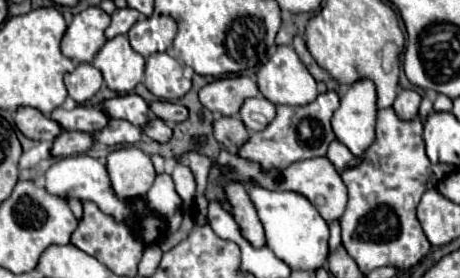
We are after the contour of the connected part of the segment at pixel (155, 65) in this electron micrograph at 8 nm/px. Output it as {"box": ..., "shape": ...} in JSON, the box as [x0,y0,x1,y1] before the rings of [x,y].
{"box":[145,53,191,101],"shape":[[[153,53],[147,59],[145,85],[163,101],[179,101],[191,89],[191,81],[183,77],[183,63],[169,53]]]}

